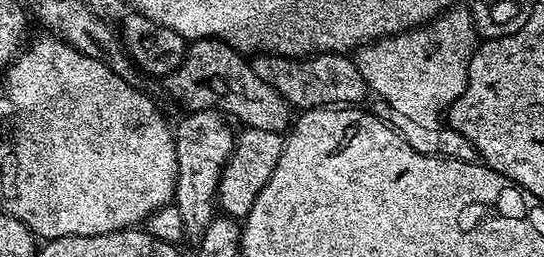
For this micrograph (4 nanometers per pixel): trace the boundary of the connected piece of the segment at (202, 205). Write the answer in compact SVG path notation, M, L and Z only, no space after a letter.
M191 111L183 116L178 127L176 123L173 128L178 172L172 203L180 209L180 221L184 221L186 235L200 237L216 216L218 179L222 166L234 152L236 135L233 130L230 132L231 124L217 111Z

